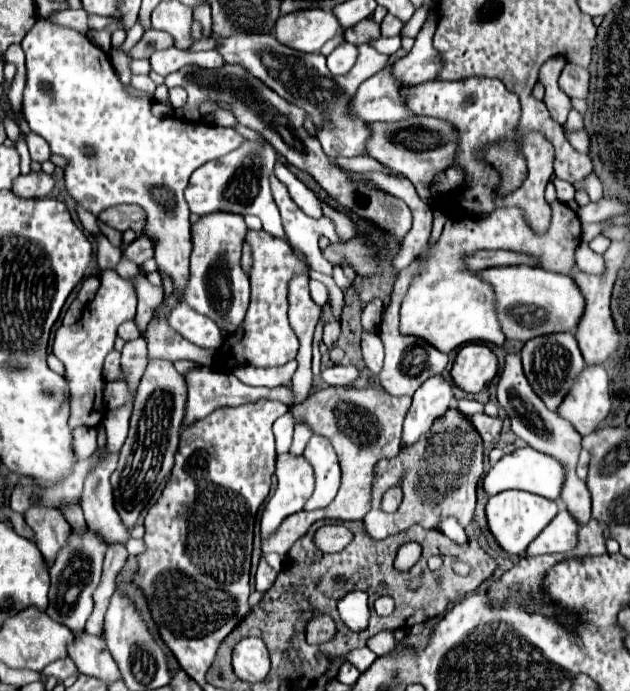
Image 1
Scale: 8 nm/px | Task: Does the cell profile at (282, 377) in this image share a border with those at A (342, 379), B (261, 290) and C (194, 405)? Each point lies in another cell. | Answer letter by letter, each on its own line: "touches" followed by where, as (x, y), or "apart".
A: apart
B: touches (263, 366)
C: touches (255, 386)

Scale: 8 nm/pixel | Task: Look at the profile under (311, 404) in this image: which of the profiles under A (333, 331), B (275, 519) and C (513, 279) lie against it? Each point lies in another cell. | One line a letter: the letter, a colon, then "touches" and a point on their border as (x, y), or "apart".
A: apart
B: touches (281, 522)
C: apart

